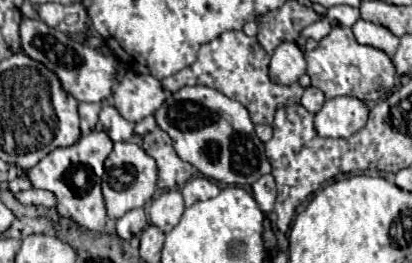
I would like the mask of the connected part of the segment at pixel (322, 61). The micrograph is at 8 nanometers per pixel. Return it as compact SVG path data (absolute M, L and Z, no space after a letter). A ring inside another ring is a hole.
M344 25L332 27L332 31L318 41L318 47L314 51L304 51L304 57L308 63L306 73L310 75L312 85L318 87L326 95L326 99L350 95L366 101L370 93L378 89L382 89L382 93L388 93L396 85L392 59L384 51L360 45L352 37L352 29Z

